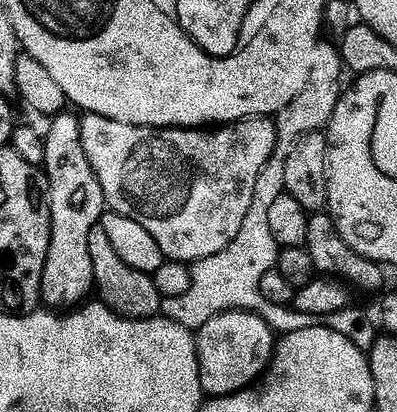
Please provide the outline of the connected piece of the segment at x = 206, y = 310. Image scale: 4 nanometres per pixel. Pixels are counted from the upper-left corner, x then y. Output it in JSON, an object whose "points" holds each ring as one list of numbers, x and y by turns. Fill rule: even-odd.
{"points":[[321,43,314,52,314,63,310,67,310,79,306,79,306,87,302,87,299,95,281,113,275,114,274,155,266,159,266,167,262,167,262,175,258,175,258,183,254,187,254,203,250,203,250,211,242,222,242,231,238,231,230,247,191,266,192,282,186,295,161,300,160,312,169,321,178,323,183,329,199,331,203,325,210,323,210,319,223,313,239,311,258,315,278,335,289,332,289,306,270,303,270,299,262,295,262,277,271,269,277,268,281,251,270,231,270,207,285,194,286,162,298,139,302,139,307,133,321,132,331,121,340,102,344,77,346,78,344,60,340,57,337,46]]}

